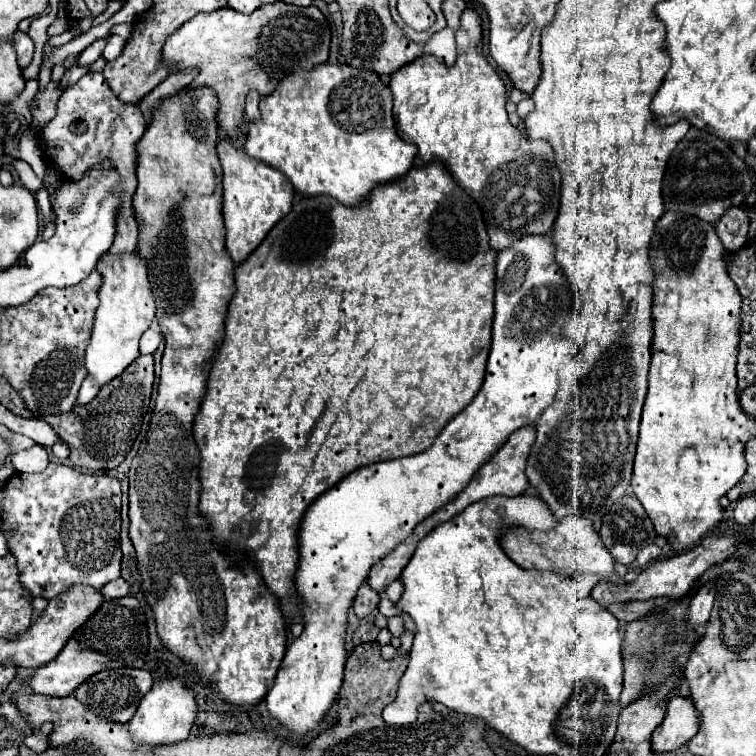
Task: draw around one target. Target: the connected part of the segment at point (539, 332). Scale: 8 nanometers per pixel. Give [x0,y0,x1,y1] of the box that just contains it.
[265,235,575,735]

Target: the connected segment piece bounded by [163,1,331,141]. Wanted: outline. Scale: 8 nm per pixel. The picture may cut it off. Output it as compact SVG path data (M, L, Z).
M287 3L261 5L249 15L237 13L229 7L213 13L199 13L181 25L163 47L163 63L171 73L197 69L195 79L185 87L193 91L209 87L217 93L219 109L217 123L227 139L235 141L239 125L243 123L243 105L251 89L261 97L271 95L277 83L295 69L315 69L329 57L331 33L323 13L315 7L297 7Z

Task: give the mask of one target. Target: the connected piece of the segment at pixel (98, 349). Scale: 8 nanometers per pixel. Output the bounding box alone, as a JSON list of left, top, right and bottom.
[85,253,155,389]

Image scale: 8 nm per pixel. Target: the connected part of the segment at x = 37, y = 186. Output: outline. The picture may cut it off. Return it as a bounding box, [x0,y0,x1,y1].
[12,160,44,193]

